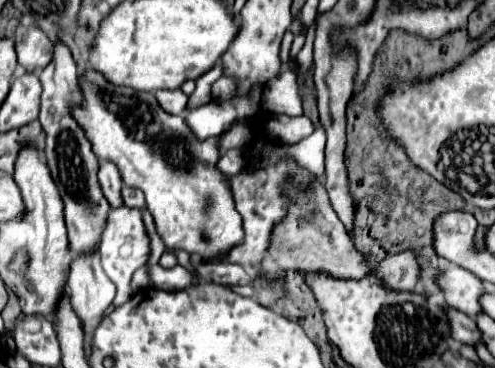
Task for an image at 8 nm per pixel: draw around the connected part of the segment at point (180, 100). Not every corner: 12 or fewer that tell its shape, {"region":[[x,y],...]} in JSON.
{"region":[[179,88],[157,90],[159,104],[169,114],[181,114],[189,100]]}

